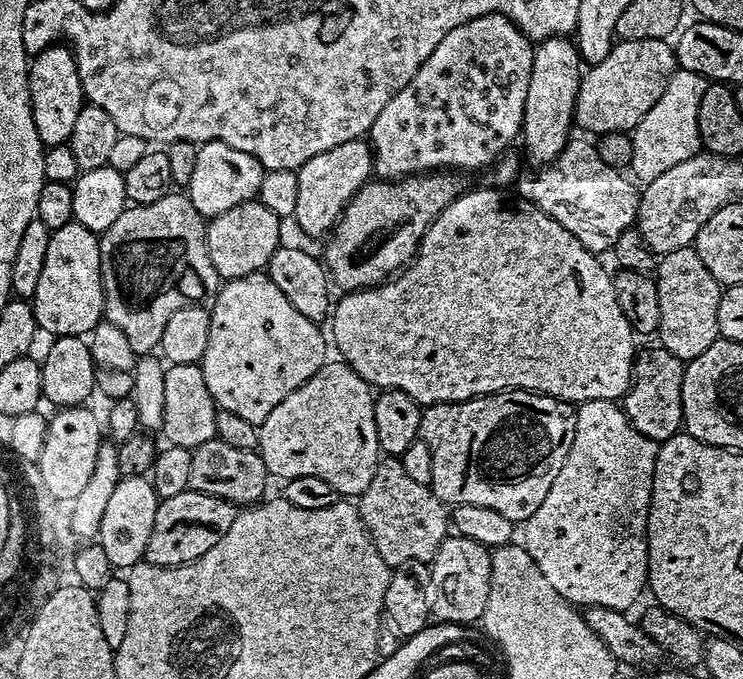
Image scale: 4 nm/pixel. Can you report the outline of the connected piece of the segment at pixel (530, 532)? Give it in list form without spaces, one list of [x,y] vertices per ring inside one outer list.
[[[585,400],[577,407],[576,410],[576,425],[574,426],[574,442],[570,442],[570,454],[566,454],[566,462],[562,462],[562,470],[558,470],[558,478],[554,478],[554,486],[550,486],[550,490],[546,494],[546,499],[542,501],[542,506],[538,506],[538,510],[534,510],[534,514],[529,520],[523,521],[524,539],[522,545],[525,550],[537,563],[538,569],[542,570],[543,577],[546,582],[550,582],[550,586],[554,586],[554,590],[558,590],[558,594],[562,594],[562,598],[567,600],[573,606],[583,606],[584,608],[593,608],[594,606],[606,606],[610,610],[618,610],[622,613],[629,611],[628,607],[639,598],[640,595],[645,595],[646,585],[648,583],[648,511],[650,510],[650,494],[652,493],[652,475],[654,474],[654,462],[656,461],[657,441],[646,438],[646,434],[642,434],[634,428],[630,422],[630,418],[626,418],[623,407],[614,400]]]

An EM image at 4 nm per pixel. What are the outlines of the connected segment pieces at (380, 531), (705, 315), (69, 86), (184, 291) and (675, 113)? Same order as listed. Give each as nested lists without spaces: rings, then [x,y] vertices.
[[[399,457],[381,459],[373,481],[358,498],[356,505],[368,536],[382,560],[391,568],[408,561],[429,563],[450,532],[447,505],[434,495],[429,485],[408,477]]]
[[[692,246],[663,253],[655,265],[654,279],[658,286],[659,347],[670,350],[674,358],[685,362],[698,358],[698,354],[710,350],[712,343],[721,339],[718,330],[721,284],[710,270],[706,270],[702,258],[698,258]]]
[[[53,46],[35,53],[28,66],[28,89],[34,126],[38,126],[40,141],[45,146],[68,143],[70,134],[74,134],[74,121],[78,119],[78,114],[86,103],[71,48]]]
[[[169,194],[158,198],[158,202],[125,208],[118,222],[100,236],[100,273],[104,283],[104,319],[126,334],[137,354],[155,353],[170,317],[186,306],[207,301],[222,283],[218,270],[214,270],[214,262],[210,262],[205,217],[194,210],[184,194]]]
[[[685,68],[672,73],[670,82],[666,82],[666,90],[662,90],[662,98],[658,98],[658,102],[650,106],[646,118],[642,118],[642,122],[638,122],[638,126],[630,133],[634,146],[630,172],[637,181],[647,182],[658,178],[658,174],[666,174],[666,170],[678,166],[678,162],[686,162],[686,158],[694,158],[701,151],[702,145],[698,134],[698,106],[702,103],[702,94],[706,94],[708,86],[709,81],[704,77]]]

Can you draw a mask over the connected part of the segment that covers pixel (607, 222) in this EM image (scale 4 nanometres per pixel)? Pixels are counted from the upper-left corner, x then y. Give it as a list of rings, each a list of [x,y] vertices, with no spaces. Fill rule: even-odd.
[[[569,139],[556,160],[537,171],[540,173],[529,182],[526,196],[547,216],[554,218],[554,222],[570,230],[586,250],[593,254],[607,253],[614,248],[622,232],[635,225],[640,192],[621,169],[606,166],[606,162],[598,158],[598,150],[591,139],[576,139]]]

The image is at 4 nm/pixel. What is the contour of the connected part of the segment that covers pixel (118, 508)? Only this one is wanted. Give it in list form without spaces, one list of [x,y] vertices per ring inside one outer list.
[[[126,476],[114,486],[114,495],[102,514],[102,526],[98,543],[106,550],[113,569],[127,570],[141,563],[146,554],[146,542],[150,542],[150,530],[154,530],[154,514],[161,499],[157,496],[148,476]]]

